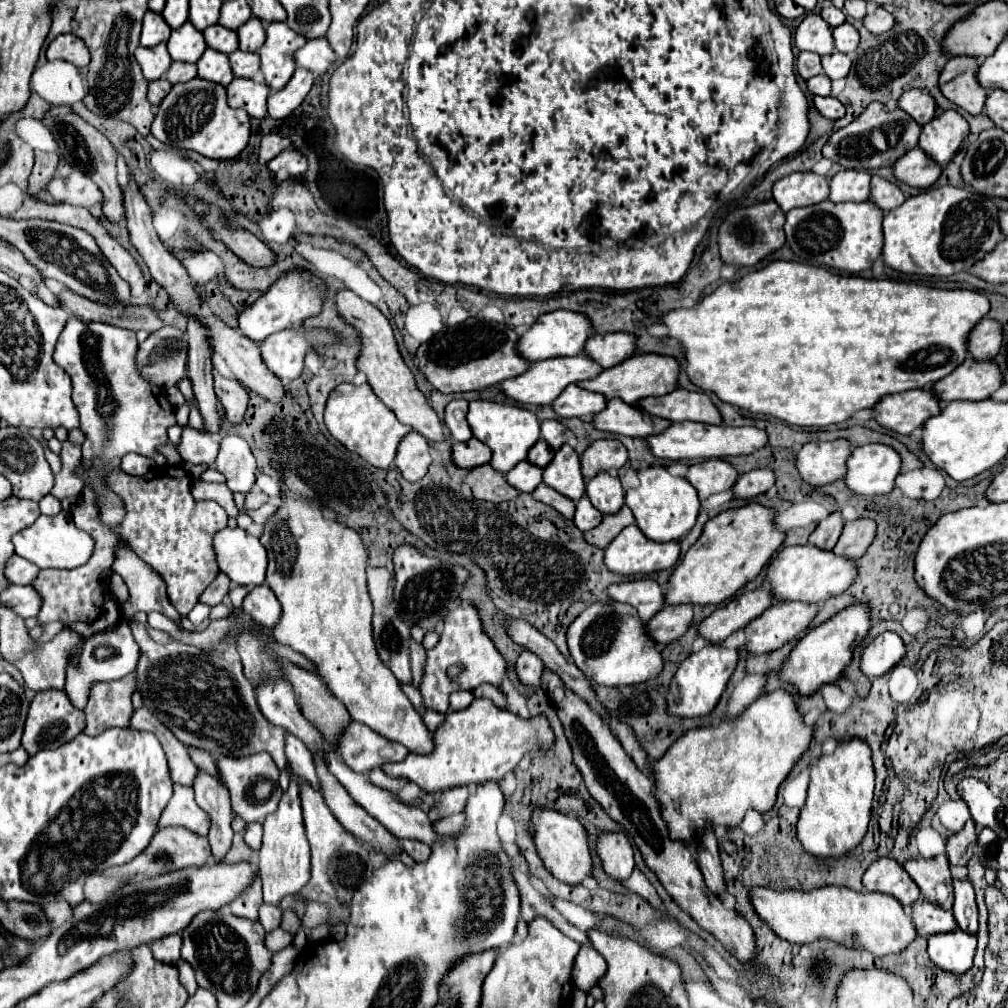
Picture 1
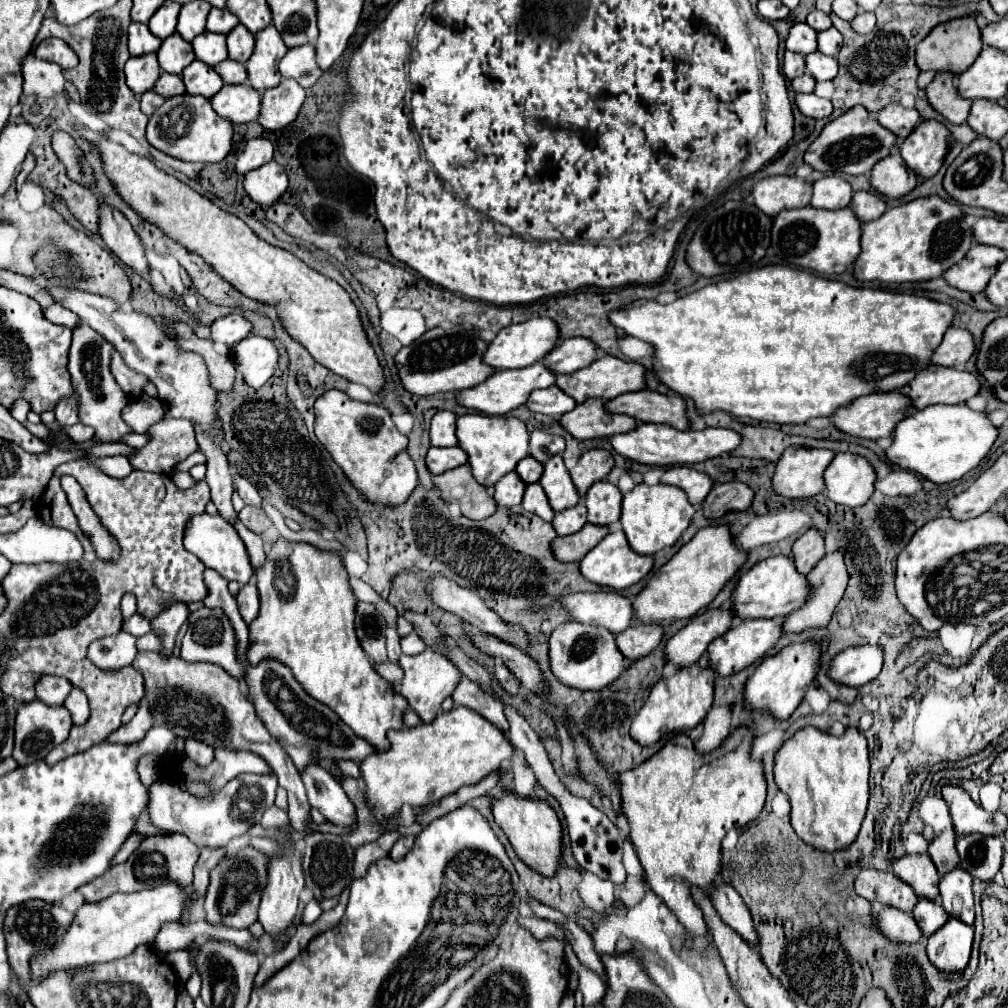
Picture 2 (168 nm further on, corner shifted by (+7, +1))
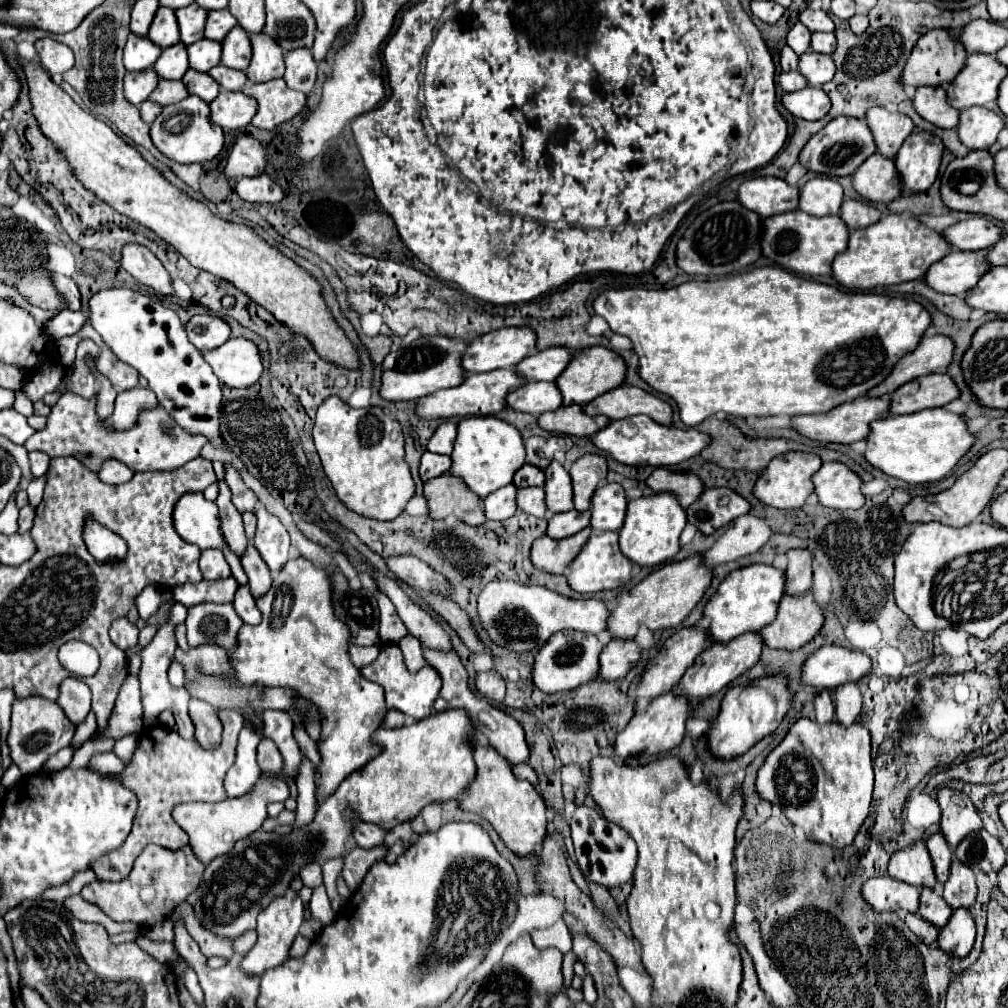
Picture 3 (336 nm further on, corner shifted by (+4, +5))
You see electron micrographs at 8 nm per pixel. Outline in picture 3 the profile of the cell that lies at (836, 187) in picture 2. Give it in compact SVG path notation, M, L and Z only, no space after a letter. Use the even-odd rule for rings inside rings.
M833 178L809 180L799 190L799 210L811 216L839 214L843 202L843 188Z

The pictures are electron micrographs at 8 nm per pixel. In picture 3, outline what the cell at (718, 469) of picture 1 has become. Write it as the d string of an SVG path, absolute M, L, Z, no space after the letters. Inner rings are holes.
M665 468L653 470L653 474L645 482L653 494L659 492L671 492L677 496L679 504L687 508L691 502L695 502L703 492L703 482L695 474L679 474Z

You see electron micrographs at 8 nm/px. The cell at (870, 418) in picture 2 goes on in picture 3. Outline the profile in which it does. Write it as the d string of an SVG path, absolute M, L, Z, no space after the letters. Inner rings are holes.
M889 396L881 398L855 398L853 402L845 402L827 414L813 414L813 416L795 416L791 418L791 426L809 440L819 440L825 444L851 444L857 440L865 440L869 434L869 422L889 416Z

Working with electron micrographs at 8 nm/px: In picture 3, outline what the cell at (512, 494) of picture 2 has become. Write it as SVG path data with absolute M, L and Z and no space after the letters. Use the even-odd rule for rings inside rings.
M513 484L499 488L491 496L483 500L483 512L487 520L507 520L515 514L515 492L517 488Z

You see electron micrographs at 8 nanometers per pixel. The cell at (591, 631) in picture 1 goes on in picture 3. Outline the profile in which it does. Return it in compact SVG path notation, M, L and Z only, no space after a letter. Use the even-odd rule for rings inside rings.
M557 632L535 654L531 680L537 688L541 688L541 692L551 692L551 694L565 692L565 690L577 688L581 684L587 684L587 682L595 680L599 674L599 652L601 652L601 648L603 648L603 644L591 634Z

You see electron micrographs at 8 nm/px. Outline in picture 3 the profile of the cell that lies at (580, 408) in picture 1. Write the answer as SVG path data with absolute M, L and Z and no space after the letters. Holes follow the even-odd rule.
M527 382L507 394L505 402L513 410L539 416L561 406L561 392L555 382Z

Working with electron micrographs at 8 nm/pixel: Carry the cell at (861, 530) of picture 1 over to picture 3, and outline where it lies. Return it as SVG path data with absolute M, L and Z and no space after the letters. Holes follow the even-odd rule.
M807 592L803 596L783 596L777 618L761 628L763 644L777 650L797 650L805 646L823 626L823 608Z

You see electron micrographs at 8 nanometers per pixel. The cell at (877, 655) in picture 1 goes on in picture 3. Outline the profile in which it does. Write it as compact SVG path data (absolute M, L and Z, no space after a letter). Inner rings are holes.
M823 646L815 650L801 666L799 680L805 686L833 690L847 682L857 682L871 668L869 656L857 650Z

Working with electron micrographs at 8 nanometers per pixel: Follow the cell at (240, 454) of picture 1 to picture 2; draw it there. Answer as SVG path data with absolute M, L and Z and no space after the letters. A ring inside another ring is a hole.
M234 474L234 484L236 484L234 490L240 494L240 498L242 498L246 504L250 504L250 506L260 506L260 496L258 496L256 488L254 488L244 476Z

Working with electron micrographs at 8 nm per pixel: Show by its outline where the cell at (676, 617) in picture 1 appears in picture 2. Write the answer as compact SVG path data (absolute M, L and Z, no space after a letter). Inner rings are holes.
M632 624L630 628L626 628L624 632L616 634L616 644L620 648L620 652L624 652L624 656L628 660L638 660L642 656L648 656L648 652L652 652L664 636L664 626L662 624Z

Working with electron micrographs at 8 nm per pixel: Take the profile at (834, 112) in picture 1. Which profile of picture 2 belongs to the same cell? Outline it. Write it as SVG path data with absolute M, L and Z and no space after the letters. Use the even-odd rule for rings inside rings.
M796 94L796 104L800 112L808 118L828 118L832 114L832 102L826 98L818 98L816 94Z

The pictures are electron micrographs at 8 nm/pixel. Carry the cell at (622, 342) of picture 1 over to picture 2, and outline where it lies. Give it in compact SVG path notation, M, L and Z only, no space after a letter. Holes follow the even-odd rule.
M580 336L568 338L562 340L558 348L554 348L554 352L544 358L544 366L548 364L548 368L556 374L570 374L592 364L596 360L596 352L598 348L596 344L592 344L592 340Z

